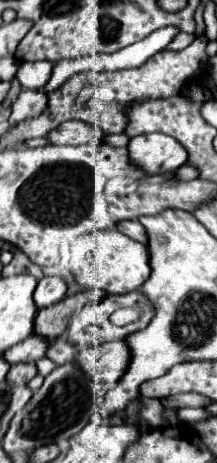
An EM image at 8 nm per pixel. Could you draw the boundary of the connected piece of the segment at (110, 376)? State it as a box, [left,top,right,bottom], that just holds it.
[76,341,130,383]

